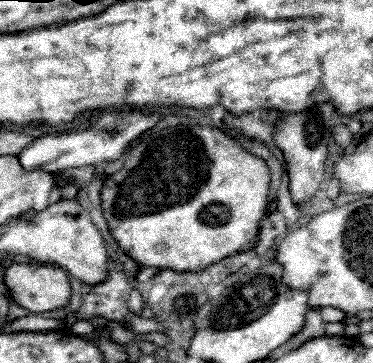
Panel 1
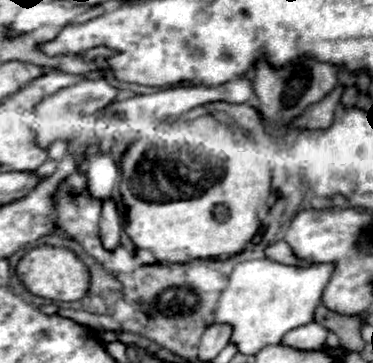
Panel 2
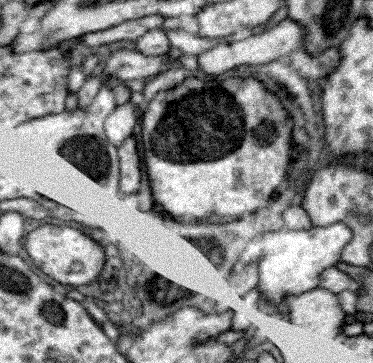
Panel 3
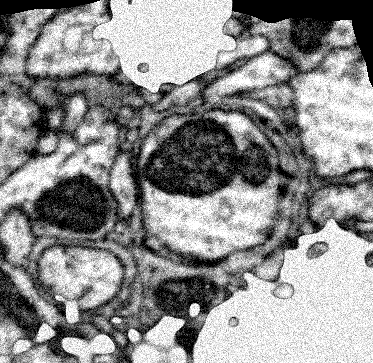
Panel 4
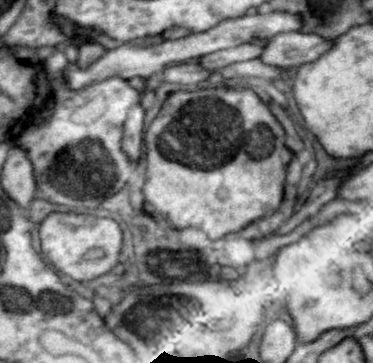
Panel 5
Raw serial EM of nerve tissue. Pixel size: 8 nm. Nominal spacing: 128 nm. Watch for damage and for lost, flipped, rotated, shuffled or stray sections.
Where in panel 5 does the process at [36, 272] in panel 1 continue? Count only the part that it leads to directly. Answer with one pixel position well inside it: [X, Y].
[84, 248]

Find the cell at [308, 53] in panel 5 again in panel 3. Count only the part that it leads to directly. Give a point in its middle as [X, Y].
[285, 38]

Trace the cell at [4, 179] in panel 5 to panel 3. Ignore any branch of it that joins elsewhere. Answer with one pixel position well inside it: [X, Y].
[10, 228]

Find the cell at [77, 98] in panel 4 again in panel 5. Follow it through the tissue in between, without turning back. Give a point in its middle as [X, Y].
[90, 51]

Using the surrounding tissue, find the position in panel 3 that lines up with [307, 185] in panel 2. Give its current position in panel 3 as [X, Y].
[322, 146]

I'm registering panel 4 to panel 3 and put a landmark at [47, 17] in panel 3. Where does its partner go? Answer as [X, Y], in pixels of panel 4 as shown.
[24, 66]

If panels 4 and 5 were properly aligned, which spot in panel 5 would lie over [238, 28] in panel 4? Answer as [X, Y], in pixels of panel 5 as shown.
[248, 10]

